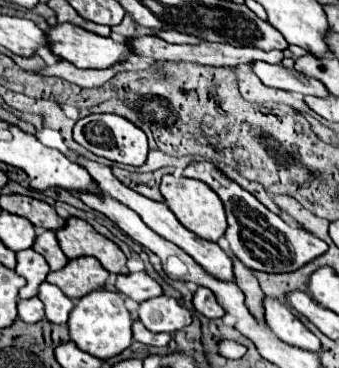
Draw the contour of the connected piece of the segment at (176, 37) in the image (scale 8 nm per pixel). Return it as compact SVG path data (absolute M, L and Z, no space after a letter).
M161 30L157 32L156 35L165 40L166 42L173 44L196 45L201 41L200 38L196 38L196 36L190 36L189 34L184 34L176 30Z

